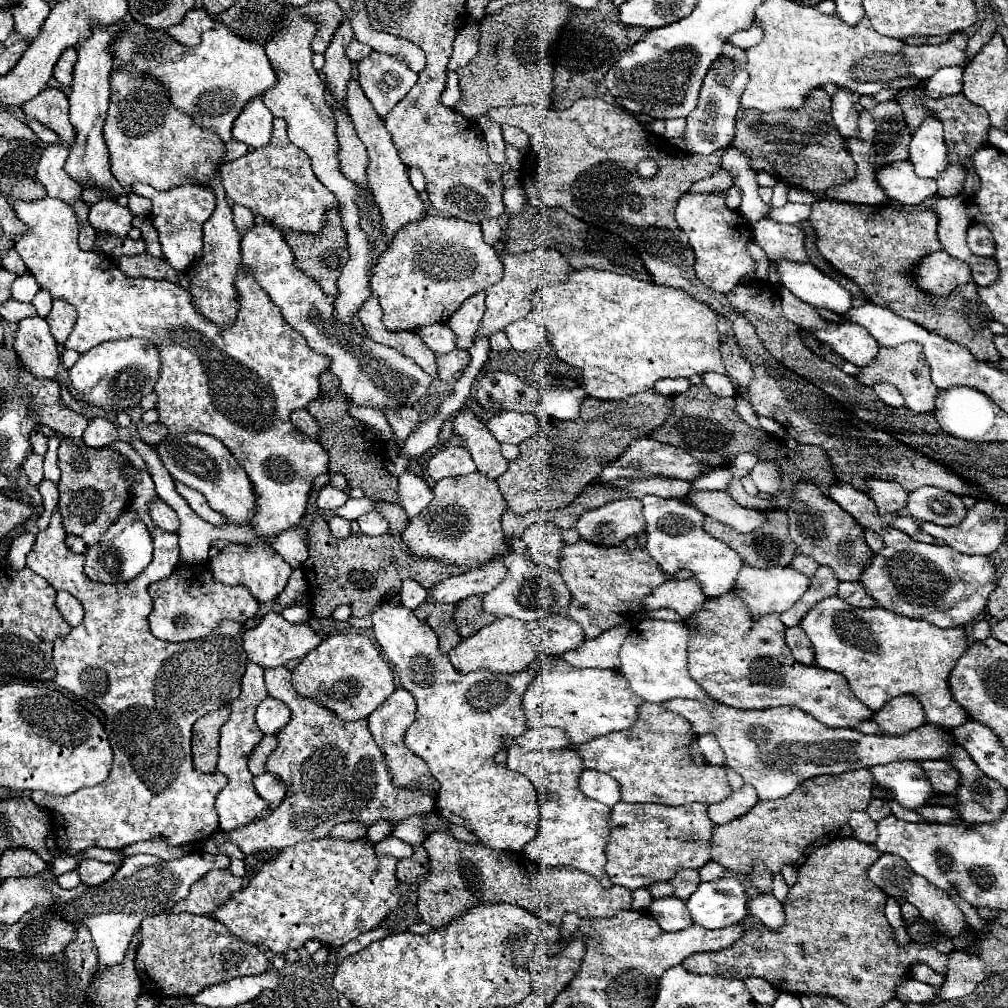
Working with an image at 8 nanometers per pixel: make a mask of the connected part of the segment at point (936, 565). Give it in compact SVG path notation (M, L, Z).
M832 484L830 498L852 514L864 529L878 532L886 544L882 552L874 556L872 564L866 566L860 578L862 586L878 606L900 616L926 620L938 628L970 624L986 608L986 600L996 588L996 566L990 556L960 554L950 546L922 544L904 532L884 526L874 502L850 484Z

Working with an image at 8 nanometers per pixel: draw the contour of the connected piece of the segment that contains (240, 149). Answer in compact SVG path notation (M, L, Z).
M230 140L230 142L226 142L226 156L224 156L224 162L236 160L236 158L244 156L246 152L248 152L246 144L238 144L238 140Z

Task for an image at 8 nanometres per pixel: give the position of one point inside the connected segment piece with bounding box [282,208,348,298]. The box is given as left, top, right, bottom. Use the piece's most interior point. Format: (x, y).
(322, 257)

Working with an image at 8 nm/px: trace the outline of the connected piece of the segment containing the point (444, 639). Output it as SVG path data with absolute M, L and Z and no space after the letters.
M424 602L414 610L414 614L438 634L440 648L444 654L448 654L454 646L458 646L462 642L462 636L458 634L454 618L452 618L454 608L456 608L456 604L428 604L428 602Z

